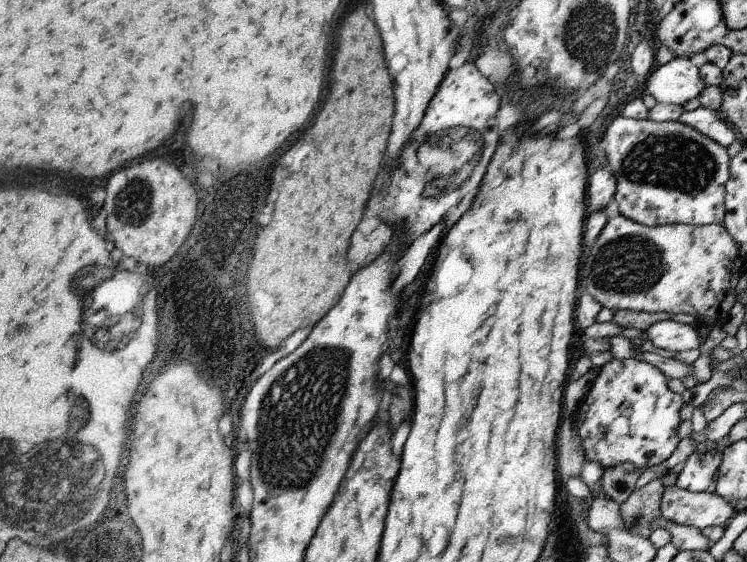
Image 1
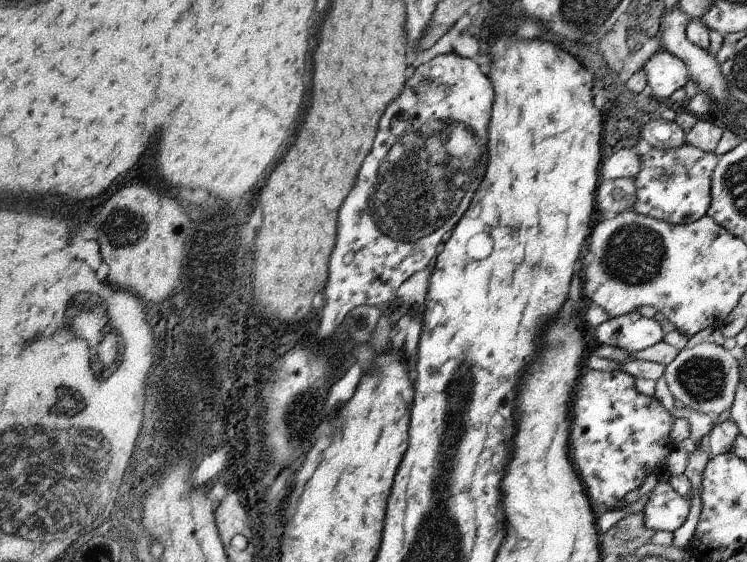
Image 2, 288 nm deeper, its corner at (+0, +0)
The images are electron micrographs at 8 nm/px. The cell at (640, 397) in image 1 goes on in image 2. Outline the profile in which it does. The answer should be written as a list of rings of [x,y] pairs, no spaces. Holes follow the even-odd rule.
[[[587,370],[579,380],[575,406],[571,406],[571,418],[575,418],[575,430],[571,430],[571,458],[575,458],[575,466],[579,466],[579,474],[583,474],[583,482],[587,482],[587,494],[591,494],[593,504],[601,508],[601,512],[609,512],[619,506],[625,492],[641,488],[641,482],[645,480],[643,468],[657,474],[661,468],[661,460],[665,462],[669,452],[673,450],[669,432],[675,420],[671,418],[671,414],[653,396],[639,394],[635,390],[635,378],[619,370]]]

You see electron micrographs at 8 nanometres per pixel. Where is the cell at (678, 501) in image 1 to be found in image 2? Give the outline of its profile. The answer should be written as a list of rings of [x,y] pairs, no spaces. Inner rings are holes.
[[[657,482],[643,508],[643,524],[655,532],[675,532],[683,526],[691,510],[691,500],[679,496],[667,482]]]

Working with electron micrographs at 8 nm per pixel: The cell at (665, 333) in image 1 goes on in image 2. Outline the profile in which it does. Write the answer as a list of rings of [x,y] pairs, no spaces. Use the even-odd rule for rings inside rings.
[[[625,314],[599,324],[595,328],[595,340],[599,346],[619,348],[631,354],[659,344],[663,340],[663,328],[653,318]]]

